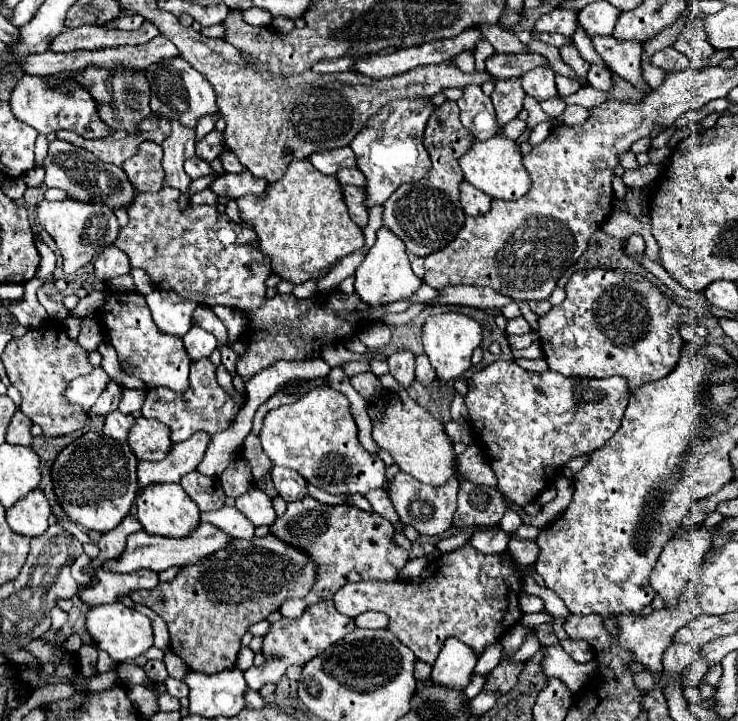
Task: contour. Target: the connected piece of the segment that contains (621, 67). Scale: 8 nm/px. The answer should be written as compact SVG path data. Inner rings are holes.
M594 36L592 44L604 64L616 76L620 76L638 90L648 90L648 84L642 76L642 44L616 40L612 36Z

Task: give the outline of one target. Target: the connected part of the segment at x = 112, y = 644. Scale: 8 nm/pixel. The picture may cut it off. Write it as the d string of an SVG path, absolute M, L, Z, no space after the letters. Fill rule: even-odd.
M120 602L90 608L86 614L84 628L88 630L94 646L104 650L116 664L126 662L126 660L134 660L136 656L142 656L152 646L152 638L154 638L150 618L132 610L132 608L126 608Z

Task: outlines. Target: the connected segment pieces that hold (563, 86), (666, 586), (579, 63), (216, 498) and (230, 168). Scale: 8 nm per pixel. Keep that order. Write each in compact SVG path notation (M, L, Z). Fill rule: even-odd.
M556 74L556 88L558 88L558 94L560 96L570 96L570 94L578 92L580 86L582 84L578 84L576 80L570 80L570 78L562 76L562 74Z
M702 524L698 528L690 530L690 538L676 538L674 536L664 546L664 550L656 562L656 568L650 574L650 586L664 600L664 608L676 608L678 606L678 600L680 600L686 584L690 582L692 574L700 568L702 558L708 550L710 550L710 530L706 530Z
M566 44L566 46L562 46L560 48L560 58L584 80L586 78L586 74L588 74L588 70L590 70L590 64L580 56L580 52L576 50L576 46L574 44Z
M194 470L182 476L182 488L196 502L200 512L212 512L224 506L224 492L218 478L208 478Z
M224 150L224 152L220 154L220 160L222 160L222 166L224 166L226 172L234 172L234 174L246 172L246 166L242 166L242 164L238 162L238 158L236 158L230 150Z

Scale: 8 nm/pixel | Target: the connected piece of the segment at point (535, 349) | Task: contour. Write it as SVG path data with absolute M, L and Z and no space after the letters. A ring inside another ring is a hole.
M536 341L524 350L512 351L512 354L515 359L537 359L543 357L543 350L540 341Z

